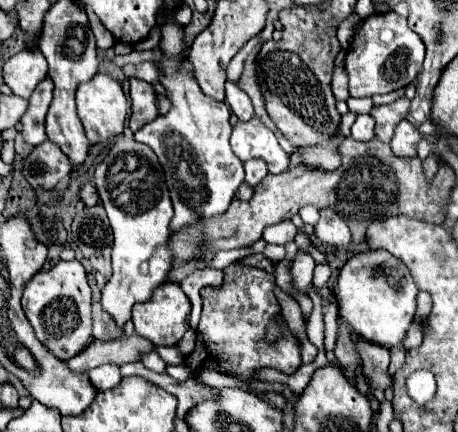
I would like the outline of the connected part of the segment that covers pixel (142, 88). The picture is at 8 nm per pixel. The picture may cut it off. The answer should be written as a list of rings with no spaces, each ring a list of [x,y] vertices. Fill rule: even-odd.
[[[131,78],[129,82],[131,82],[131,122],[129,122],[129,128],[133,132],[137,132],[147,122],[151,122],[155,116],[159,116],[159,112],[155,108],[155,90],[151,88],[151,84],[147,84],[139,78]]]

